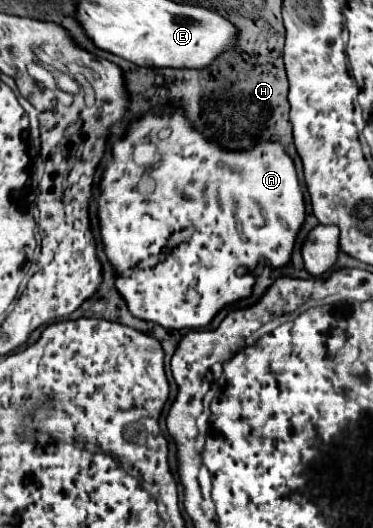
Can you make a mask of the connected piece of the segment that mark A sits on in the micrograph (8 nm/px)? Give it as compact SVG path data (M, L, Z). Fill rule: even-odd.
M175 111L168 119L152 117L150 113L140 121L132 123L126 137L112 147L112 161L104 171L102 191L98 197L98 215L102 227L104 249L120 273L116 279L116 289L126 299L128 309L134 317L158 323L166 329L200 329L206 327L212 317L228 303L244 299L252 293L254 277L252 269L260 259L268 259L272 267L282 267L290 261L292 245L296 233L304 223L304 199L298 183L294 161L286 155L280 143L262 143L246 153L228 153L208 143L186 117L184 111ZM160 121L170 121L170 137L160 143L162 161L156 169L156 187L150 195L138 191L138 165L134 163L134 145L138 145L138 135L146 137L150 133L160 133ZM194 225L194 235L174 247L168 259L156 263L154 267L140 267L152 255L158 255L168 237L174 231Z

